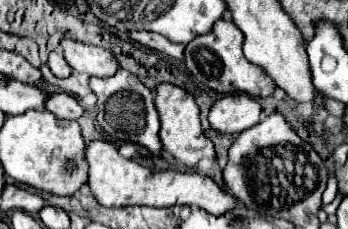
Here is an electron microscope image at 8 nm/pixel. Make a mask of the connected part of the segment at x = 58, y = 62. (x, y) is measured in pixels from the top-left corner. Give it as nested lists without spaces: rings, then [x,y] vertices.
[[[50,53],[48,67],[52,69],[52,73],[56,77],[70,77],[70,73],[72,73],[72,67],[66,63],[66,59],[64,59],[62,53]]]

